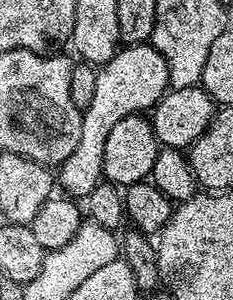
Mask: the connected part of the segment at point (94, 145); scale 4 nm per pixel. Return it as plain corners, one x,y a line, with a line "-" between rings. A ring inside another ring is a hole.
138,42
136,46
124,45
109,61
98,67
93,104
82,111
81,140
77,140
77,148
73,148
73,152
69,152
67,159
57,168
57,182
63,185
64,195
83,200
89,192
93,192
95,185
103,178
103,153
109,132
113,132
113,127
125,120
125,116
143,114
155,107
167,93
169,80
165,56
155,46
145,42

